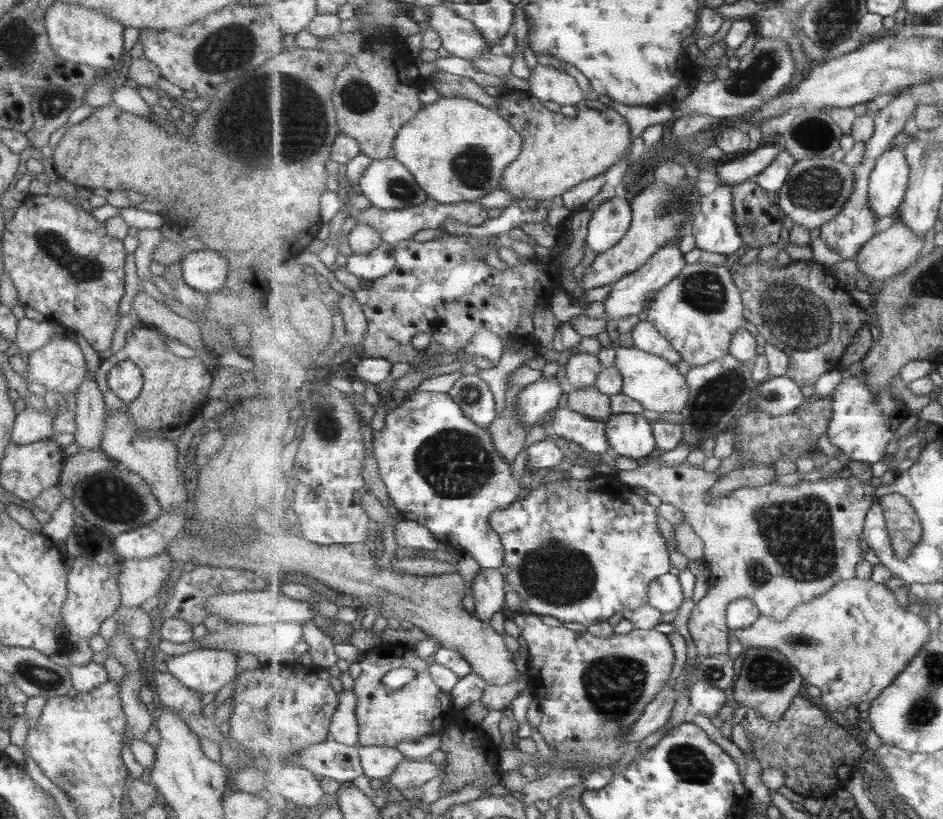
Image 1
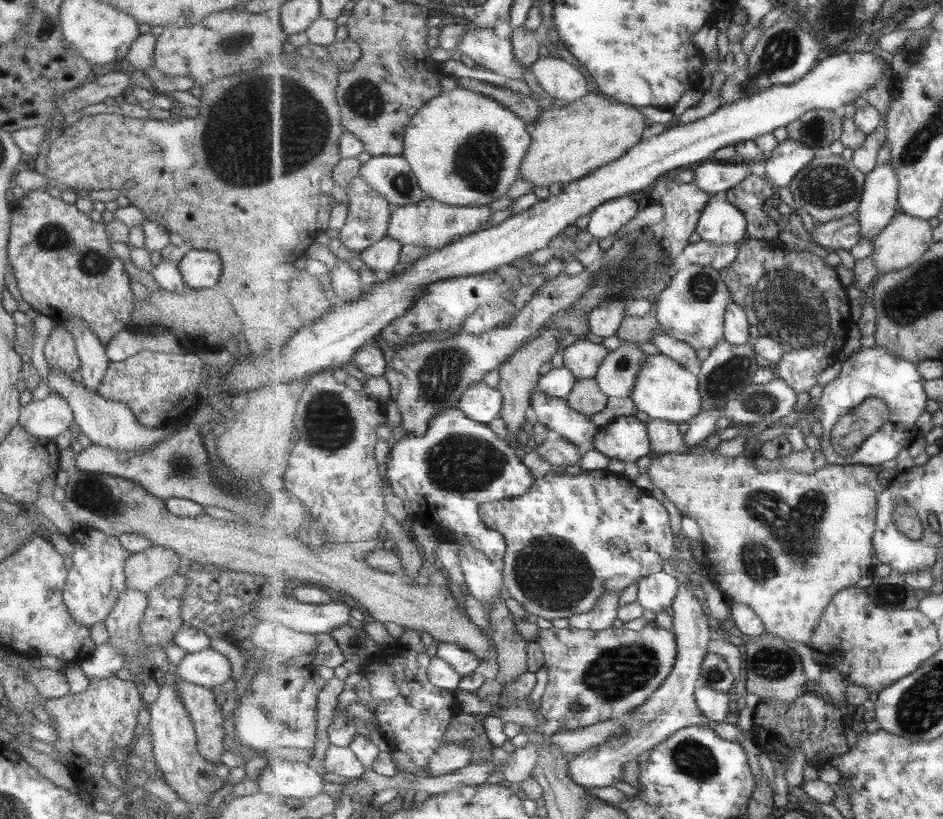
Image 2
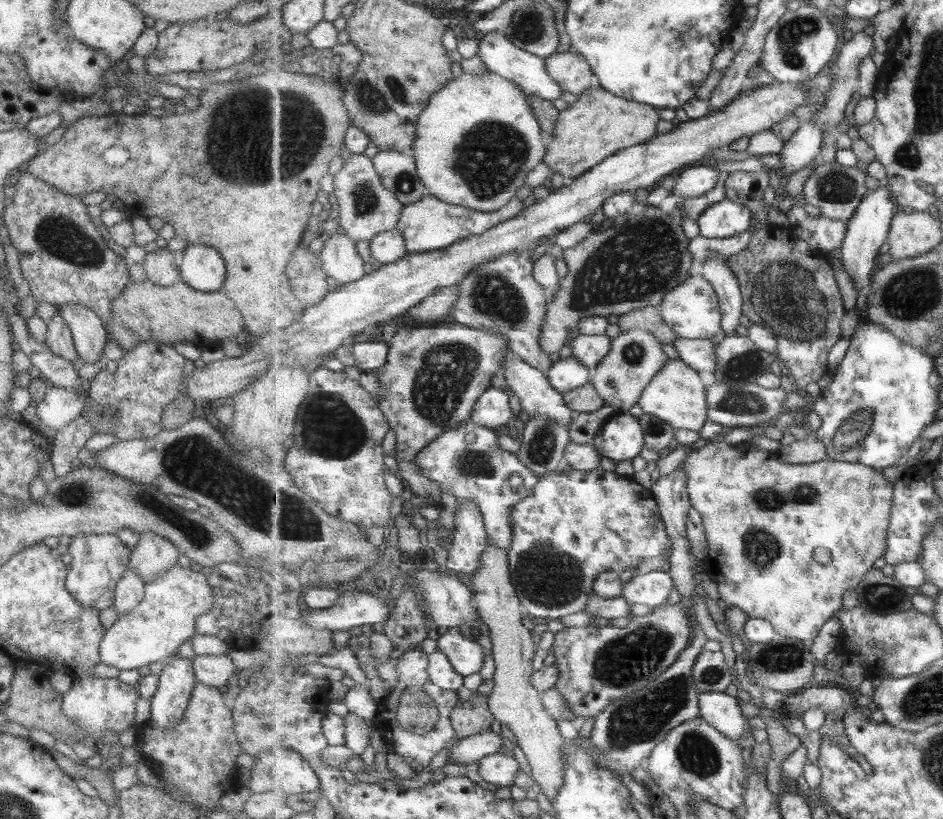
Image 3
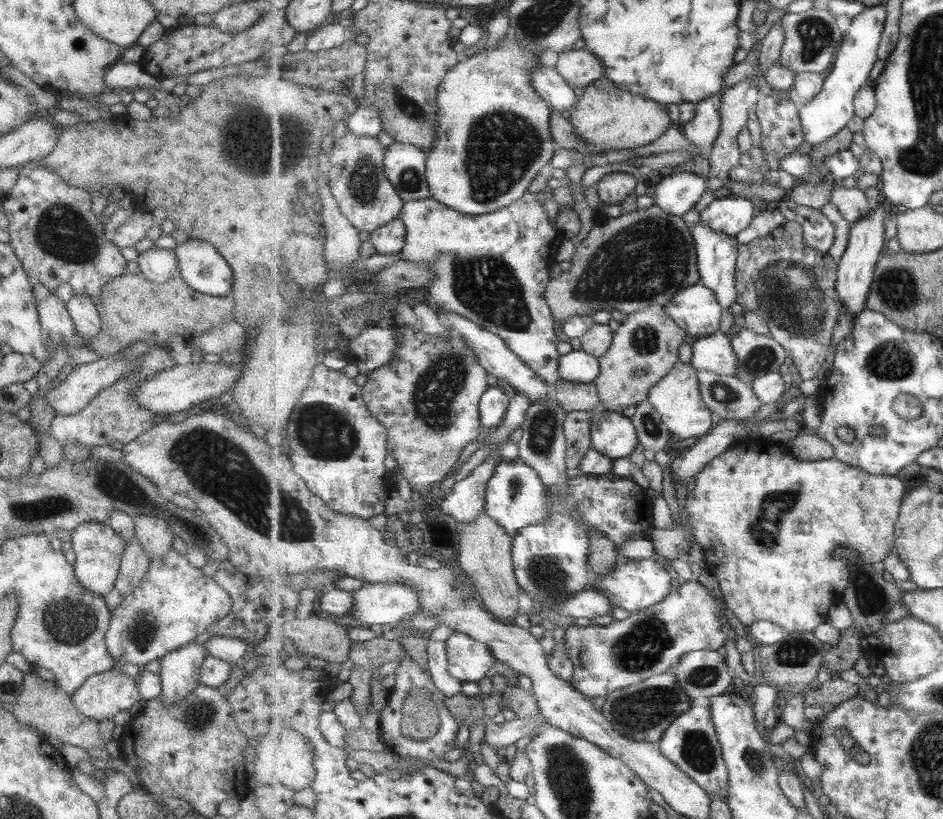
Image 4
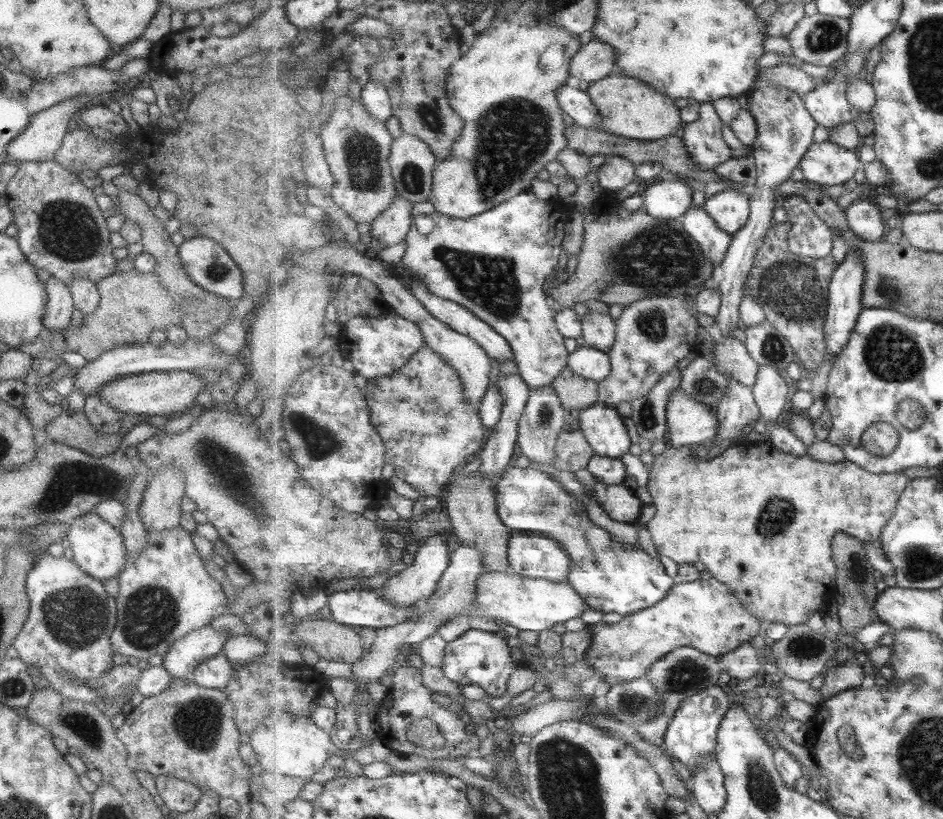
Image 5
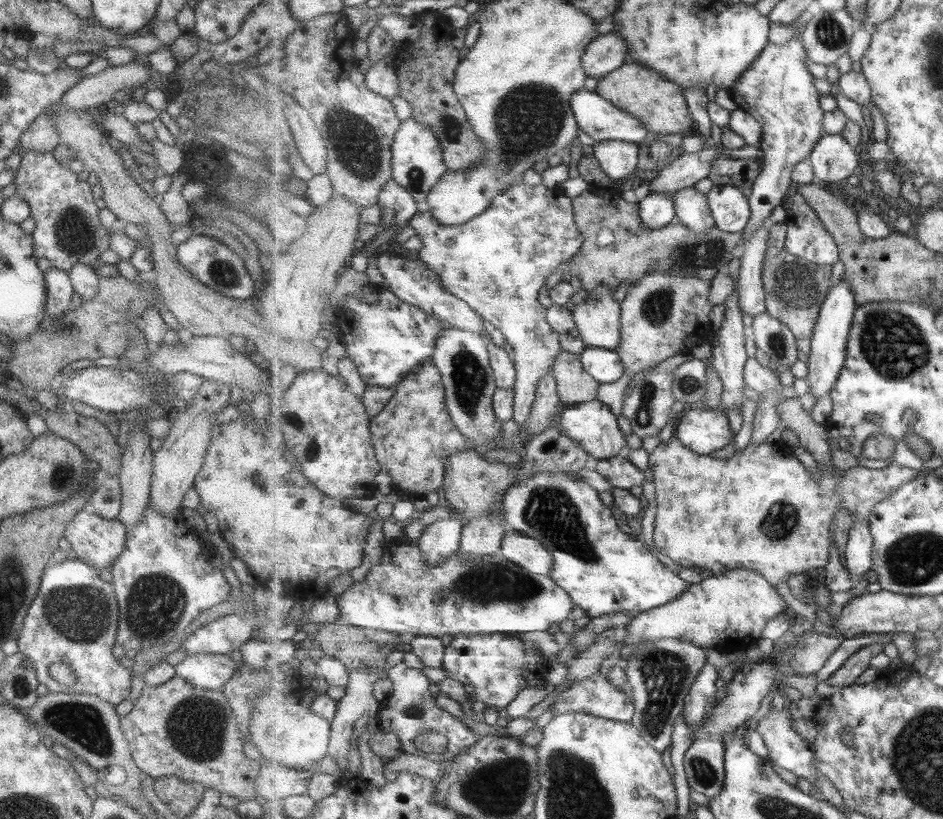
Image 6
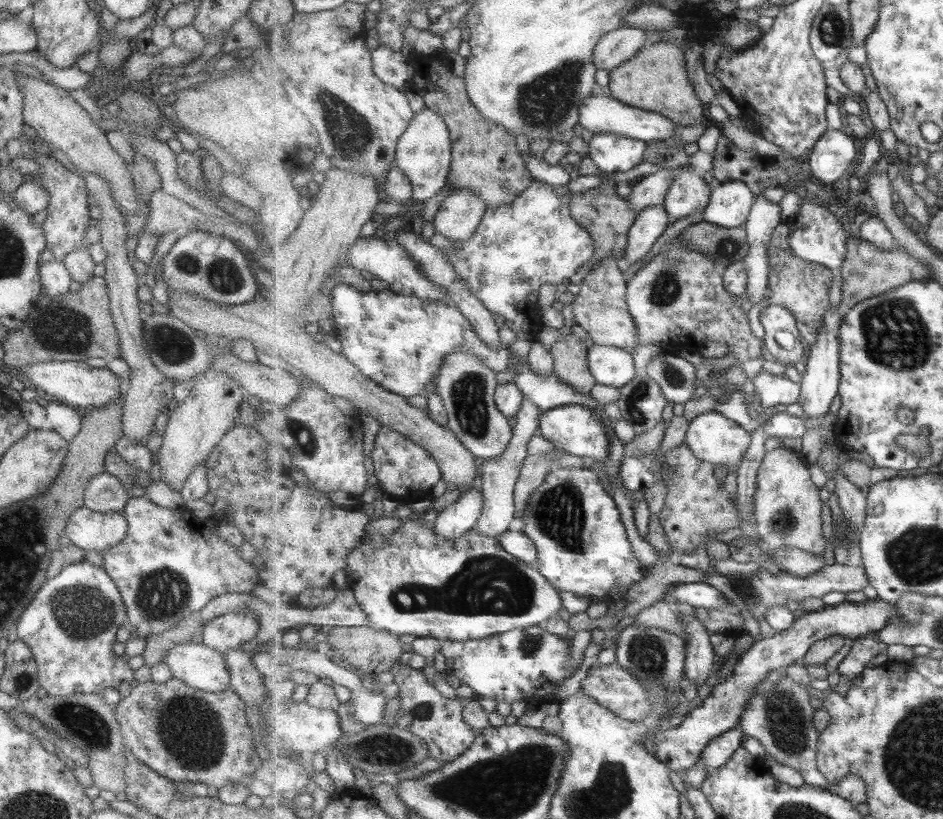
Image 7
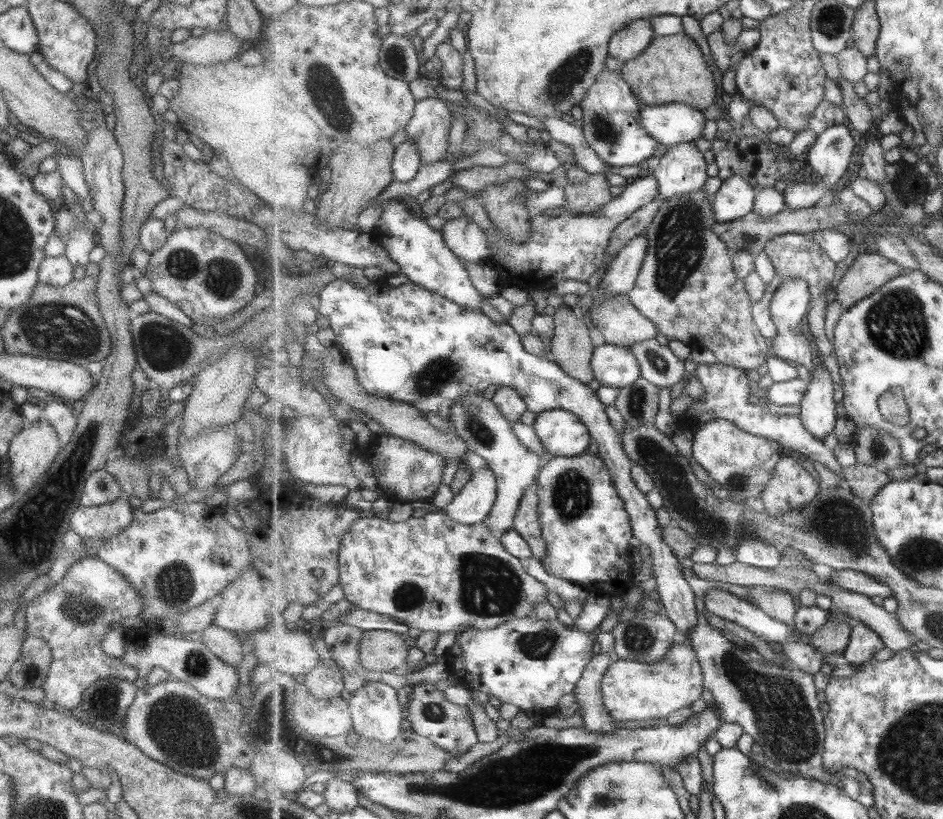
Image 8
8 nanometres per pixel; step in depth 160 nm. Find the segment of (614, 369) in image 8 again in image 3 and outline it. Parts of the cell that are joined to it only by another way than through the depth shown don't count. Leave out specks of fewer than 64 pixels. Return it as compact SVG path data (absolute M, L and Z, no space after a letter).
M572 356L559 359L547 372L553 388L565 394L585 386L591 380L590 370Z

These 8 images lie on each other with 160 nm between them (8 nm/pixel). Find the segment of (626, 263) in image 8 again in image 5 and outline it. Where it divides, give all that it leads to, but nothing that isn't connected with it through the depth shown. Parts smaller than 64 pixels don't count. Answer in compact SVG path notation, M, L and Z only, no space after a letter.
M655 180L643 194L642 208L651 216L680 219L693 206L695 190L683 180Z

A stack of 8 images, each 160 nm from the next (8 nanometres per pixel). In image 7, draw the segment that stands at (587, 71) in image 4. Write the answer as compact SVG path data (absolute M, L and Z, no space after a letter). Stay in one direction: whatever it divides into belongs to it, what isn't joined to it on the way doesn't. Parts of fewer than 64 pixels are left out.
M621 27L607 33L594 48L597 69L610 72L635 59L646 40L647 34L641 28Z

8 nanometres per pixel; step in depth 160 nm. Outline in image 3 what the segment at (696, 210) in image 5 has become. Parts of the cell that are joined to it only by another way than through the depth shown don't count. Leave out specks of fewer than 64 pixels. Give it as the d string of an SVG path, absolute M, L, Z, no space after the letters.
M711 257L702 264L703 278L709 280L719 296L722 304L722 328L727 336L737 334L741 326L741 316L744 311L744 298L742 296L739 280L729 269L727 257Z

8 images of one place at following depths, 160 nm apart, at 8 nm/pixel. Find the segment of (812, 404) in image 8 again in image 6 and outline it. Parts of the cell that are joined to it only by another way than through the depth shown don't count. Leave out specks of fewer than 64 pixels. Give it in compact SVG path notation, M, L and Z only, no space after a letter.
M843 279L843 282L835 285L827 296L826 303L820 310L820 318L815 328L813 336L812 351L809 356L808 382L813 396L819 397L825 394L830 395L835 388L835 383L839 378L840 372L845 366L847 360L847 349L851 328L853 328L855 313L858 311L857 302L849 282Z

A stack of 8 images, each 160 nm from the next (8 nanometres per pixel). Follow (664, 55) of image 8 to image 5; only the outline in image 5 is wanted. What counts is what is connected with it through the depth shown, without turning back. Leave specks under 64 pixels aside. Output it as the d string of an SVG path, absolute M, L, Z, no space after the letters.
M616 71L606 79L590 83L587 88L591 100L599 111L600 124L611 134L643 141L656 141L680 134L686 124L673 98L651 88L649 84Z

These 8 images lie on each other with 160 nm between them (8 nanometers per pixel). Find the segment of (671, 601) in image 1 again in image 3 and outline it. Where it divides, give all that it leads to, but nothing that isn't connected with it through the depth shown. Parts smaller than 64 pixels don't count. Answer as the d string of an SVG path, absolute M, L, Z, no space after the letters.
M650 571L633 576L624 585L624 596L633 606L642 604L653 608L667 604L673 592L674 580L669 572Z

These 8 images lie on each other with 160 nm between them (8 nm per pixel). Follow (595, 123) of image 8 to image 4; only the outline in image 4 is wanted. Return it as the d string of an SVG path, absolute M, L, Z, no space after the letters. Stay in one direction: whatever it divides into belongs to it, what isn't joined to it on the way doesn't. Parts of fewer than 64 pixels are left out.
M613 172L600 179L595 187L602 203L618 204L637 193L639 176L625 172Z

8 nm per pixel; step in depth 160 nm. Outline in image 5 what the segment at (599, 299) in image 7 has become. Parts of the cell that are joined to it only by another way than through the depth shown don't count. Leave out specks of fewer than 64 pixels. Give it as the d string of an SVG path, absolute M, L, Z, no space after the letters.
M588 312L582 317L583 335L587 347L593 347L601 352L611 352L616 342L616 321L607 314Z

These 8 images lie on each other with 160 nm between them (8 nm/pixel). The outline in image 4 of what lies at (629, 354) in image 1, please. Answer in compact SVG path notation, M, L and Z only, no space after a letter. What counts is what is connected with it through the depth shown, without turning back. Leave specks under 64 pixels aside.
M679 361L674 369L651 387L649 403L661 414L663 422L670 428L673 439L693 438L706 435L717 423L717 418L703 400L698 370L691 363Z

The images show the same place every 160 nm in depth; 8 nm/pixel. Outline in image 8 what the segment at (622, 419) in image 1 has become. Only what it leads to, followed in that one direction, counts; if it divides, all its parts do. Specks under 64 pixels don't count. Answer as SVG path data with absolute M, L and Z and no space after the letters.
M543 412L536 416L533 425L547 450L554 456L581 456L591 446L593 436L590 428L573 412Z

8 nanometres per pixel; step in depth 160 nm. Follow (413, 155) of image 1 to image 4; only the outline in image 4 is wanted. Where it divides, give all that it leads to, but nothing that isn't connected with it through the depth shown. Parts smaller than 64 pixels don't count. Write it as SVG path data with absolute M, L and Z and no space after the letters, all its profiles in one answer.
M508 31L499 45L473 54L447 73L438 94L437 140L426 162L428 184L435 200L470 215L495 212L525 195L541 168L552 161L557 147L551 134L552 110L535 90L530 75L531 69L541 66L539 53L542 52L532 52L523 46Z

